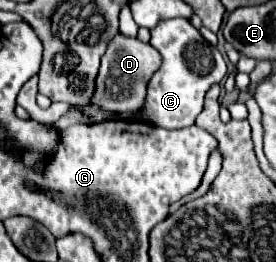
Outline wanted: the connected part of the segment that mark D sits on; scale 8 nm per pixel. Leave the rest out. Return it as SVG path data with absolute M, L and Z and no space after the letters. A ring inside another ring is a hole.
M117 34L109 42L107 52L101 58L101 70L97 76L97 90L95 90L95 100L93 100L95 106L85 108L85 112L95 122L101 122L103 116L97 108L113 110L117 114L139 110L147 96L147 82L151 80L151 74L155 74L155 70L159 70L159 66L161 66L161 54L151 44L145 44L139 38L129 38L129 36Z

